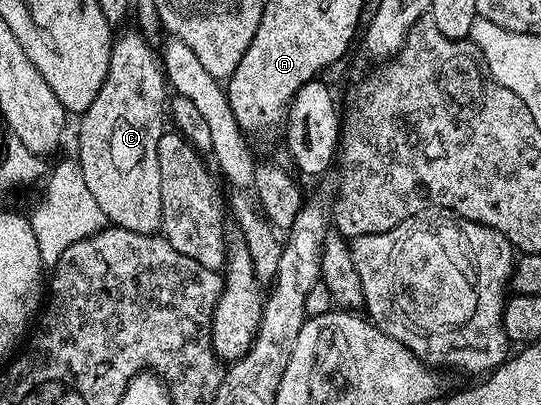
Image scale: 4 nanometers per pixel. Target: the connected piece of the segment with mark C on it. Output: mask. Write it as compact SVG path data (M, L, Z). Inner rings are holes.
M133 30L125 36L117 35L112 41L110 66L98 98L79 117L80 155L78 161L82 175L86 178L87 189L94 194L95 201L102 208L108 222L115 227L135 232L161 231L162 224L162 178L158 170L158 138L166 131L164 103L170 96L170 85L164 75L161 57L148 44L139 31Z

